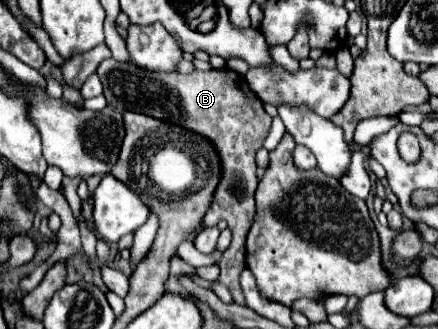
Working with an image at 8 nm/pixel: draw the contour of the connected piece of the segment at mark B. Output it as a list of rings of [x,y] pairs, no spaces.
[[[109,58],[97,68],[97,74],[103,82],[103,96],[109,104],[177,124],[185,130],[191,130],[207,138],[213,144],[213,148],[217,148],[217,154],[221,156],[219,184],[225,184],[225,198],[215,198],[205,216],[205,224],[215,226],[221,218],[227,220],[233,236],[230,246],[223,252],[220,260],[224,266],[221,266],[219,282],[231,290],[235,304],[245,304],[243,292],[239,288],[239,274],[245,268],[245,241],[255,216],[253,196],[259,182],[255,172],[255,152],[263,146],[263,140],[269,134],[273,120],[265,112],[263,102],[257,100],[249,86],[245,86],[245,78],[229,68],[189,74],[149,72],[137,68],[131,62],[117,62]]]

